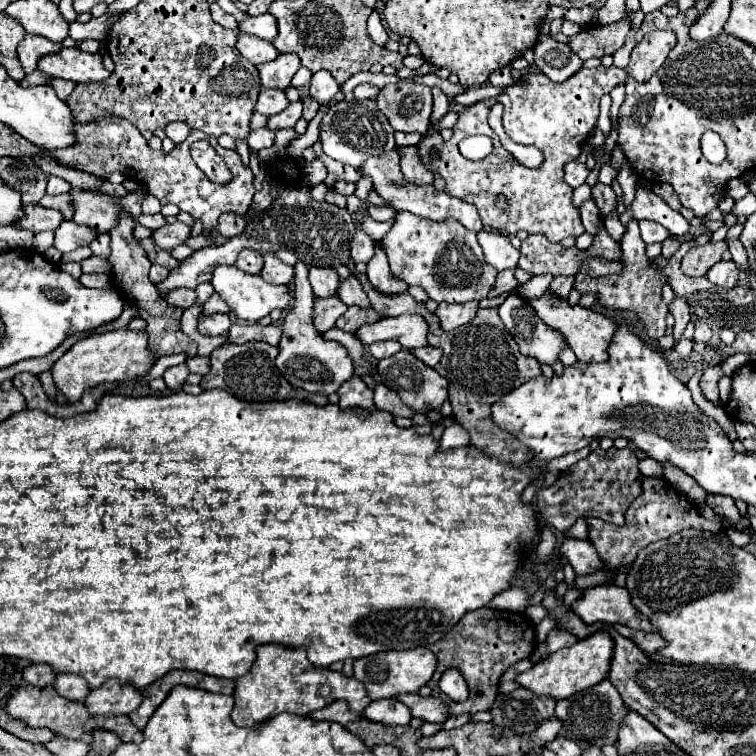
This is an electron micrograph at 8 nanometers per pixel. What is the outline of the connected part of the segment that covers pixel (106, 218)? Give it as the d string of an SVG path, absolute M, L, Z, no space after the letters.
M143 185L135 191L129 193L127 197L109 197L93 191L83 191L83 189L71 189L73 197L73 207L75 223L85 223L97 233L107 233L117 225L117 219L123 211L127 211L131 217L141 215L141 201L143 201L143 191L147 191Z

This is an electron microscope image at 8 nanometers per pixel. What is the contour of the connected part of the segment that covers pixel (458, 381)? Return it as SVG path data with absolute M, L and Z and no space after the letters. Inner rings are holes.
M355 267L351 273L361 281L361 287L365 287L365 293L371 301L371 307L385 317L389 315L399 315L399 313L419 313L427 319L429 323L429 345L441 347L443 349L443 359L437 365L437 373L447 377L449 387L451 387L451 405L453 405L453 417L459 421L471 435L471 445L479 447L485 451L489 457L495 457L499 461L507 461L513 465L521 465L527 459L527 447L519 447L519 441L499 429L493 419L491 419L491 405L499 401L499 393L509 393L509 389L515 387L515 371L519 371L517 359L529 359L529 357L515 357L521 355L517 343L513 341L511 333L505 329L497 309L479 309L477 317L469 321L469 325L463 325L461 329L453 329L445 333L437 321L437 315L427 311L423 303L417 303L409 293L401 293L397 297L389 297L385 293L377 293L369 285L369 279L365 273L359 273ZM517 365L517 369L515 369Z

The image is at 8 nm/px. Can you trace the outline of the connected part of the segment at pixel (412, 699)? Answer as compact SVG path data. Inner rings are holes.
M397 695L399 701L403 701L413 717L421 717L429 723L443 723L449 717L447 703L437 697L421 697L421 695Z

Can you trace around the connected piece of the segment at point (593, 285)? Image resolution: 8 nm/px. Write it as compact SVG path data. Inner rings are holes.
M630 220L629 225L621 239L622 264L621 273L609 275L609 277L589 277L583 273L575 275L575 289L583 295L583 293L597 293L599 301L605 307L613 307L613 309L627 309L637 313L637 317L643 321L647 333L651 339L661 339L665 335L667 323L665 317L669 313L667 305L661 299L661 287L665 285L663 273L659 269L653 269L651 259L645 255L645 243L639 235L639 225L637 220Z

